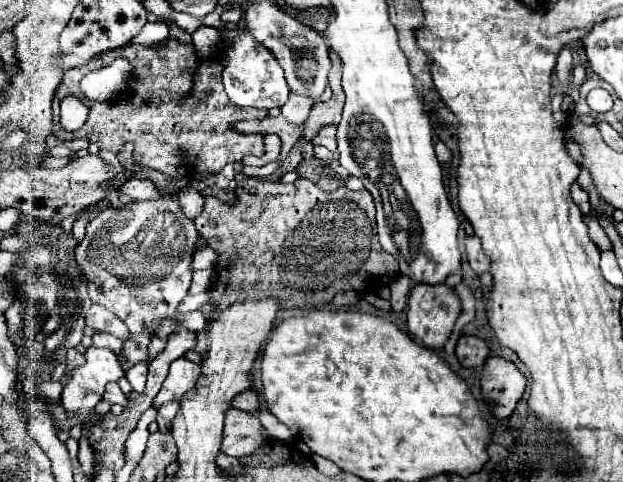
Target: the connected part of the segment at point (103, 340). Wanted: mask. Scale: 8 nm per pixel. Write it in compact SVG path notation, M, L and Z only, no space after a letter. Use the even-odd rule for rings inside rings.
M95 333L95 335L93 335L93 345L95 345L95 347L107 347L107 349L111 349L111 351L119 357L121 339L117 339L117 337L113 337L113 335L99 335L99 333Z

